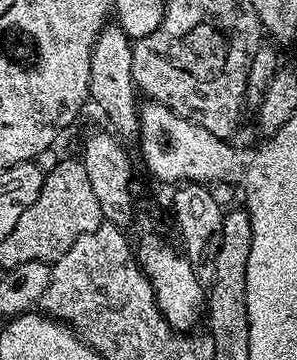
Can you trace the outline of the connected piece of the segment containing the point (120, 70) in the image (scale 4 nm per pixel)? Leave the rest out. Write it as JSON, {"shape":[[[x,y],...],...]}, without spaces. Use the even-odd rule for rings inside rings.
{"shape":[[[117,24],[106,25],[93,45],[89,96],[109,117],[112,133],[122,140],[138,137],[139,94],[133,85],[133,42]]]}

